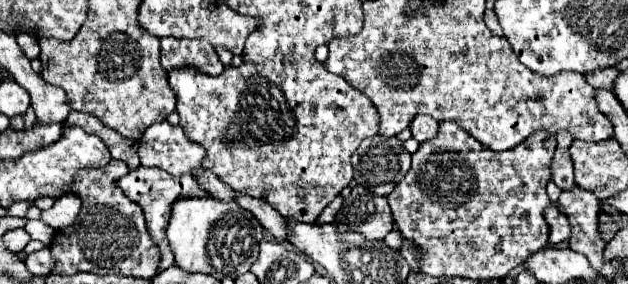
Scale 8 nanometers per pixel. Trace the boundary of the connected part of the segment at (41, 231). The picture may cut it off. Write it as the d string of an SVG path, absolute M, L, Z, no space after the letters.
M36 219L36 221L28 221L24 229L32 235L32 239L42 241L44 245L48 245L48 243L52 241L52 235L54 235L54 229L52 229L52 227L48 227L46 223L42 223L40 219Z

